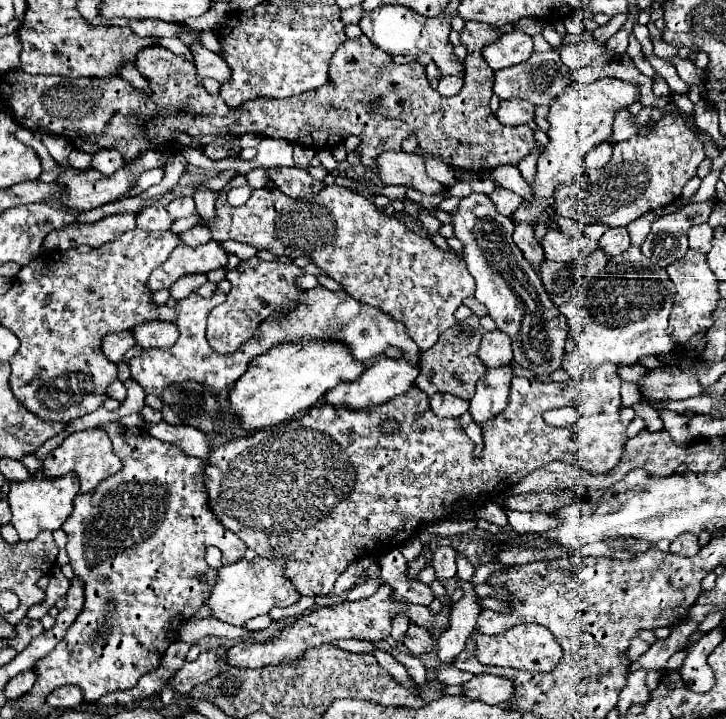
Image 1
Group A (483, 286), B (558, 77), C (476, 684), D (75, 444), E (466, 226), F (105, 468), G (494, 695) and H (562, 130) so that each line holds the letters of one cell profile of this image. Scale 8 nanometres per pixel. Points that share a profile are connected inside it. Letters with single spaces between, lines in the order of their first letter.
A E
B
C G
D F
H

